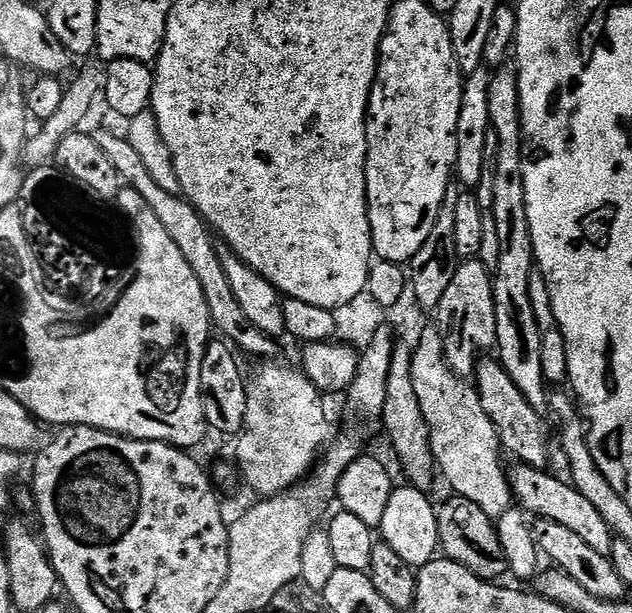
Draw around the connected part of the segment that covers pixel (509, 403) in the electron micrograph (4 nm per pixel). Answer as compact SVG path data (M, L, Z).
M481 358L476 365L474 384L482 403L482 409L490 416L499 433L501 448L508 454L512 453L521 464L532 466L535 469L547 470L550 461L550 449L548 447L548 435L546 433L545 418L543 414L536 412L526 397L522 395L506 369L502 367L497 358Z

